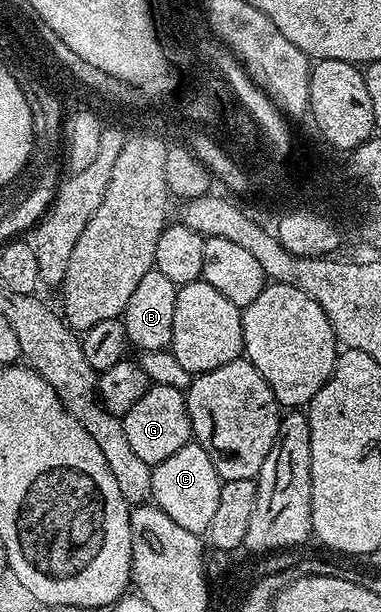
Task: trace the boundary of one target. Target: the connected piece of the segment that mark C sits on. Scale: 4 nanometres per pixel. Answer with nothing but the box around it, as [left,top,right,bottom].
[151,441,221,536]

